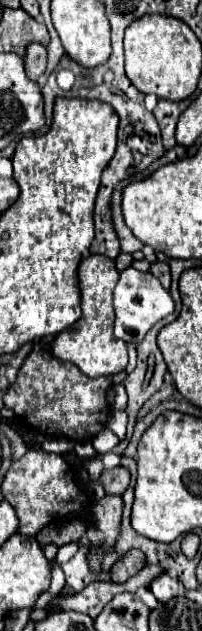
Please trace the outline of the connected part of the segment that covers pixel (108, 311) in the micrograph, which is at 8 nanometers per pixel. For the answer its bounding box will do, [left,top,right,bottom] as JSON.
[51,254,127,378]

